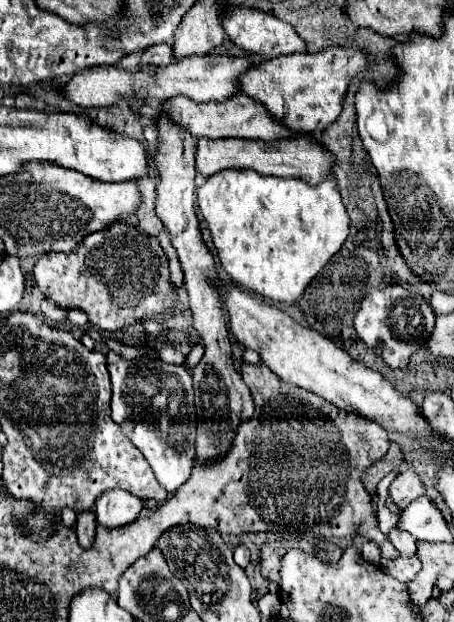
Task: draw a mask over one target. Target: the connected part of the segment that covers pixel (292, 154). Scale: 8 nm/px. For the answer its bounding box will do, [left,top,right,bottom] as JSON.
[196,136,334,184]

